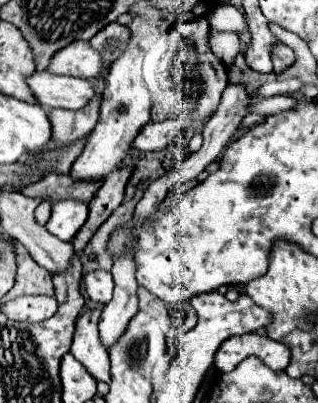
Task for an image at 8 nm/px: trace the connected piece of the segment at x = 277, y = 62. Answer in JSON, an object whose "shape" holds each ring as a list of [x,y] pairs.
{"shape":[[[276,43],[272,61],[274,61],[274,73],[278,75],[278,73],[282,73],[284,69],[288,69],[288,67],[294,65],[296,55],[294,55],[294,51],[292,51],[288,45],[284,45],[284,43]]]}

